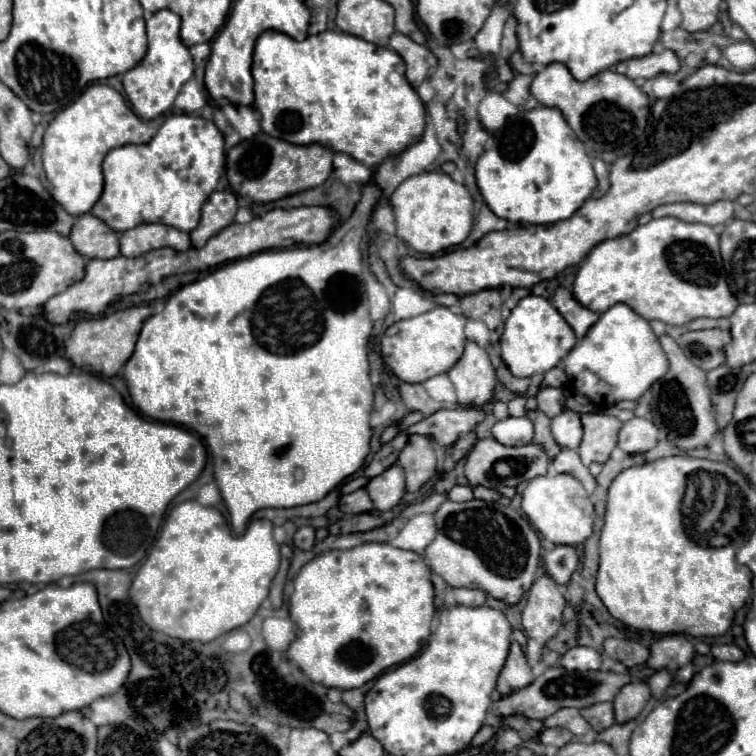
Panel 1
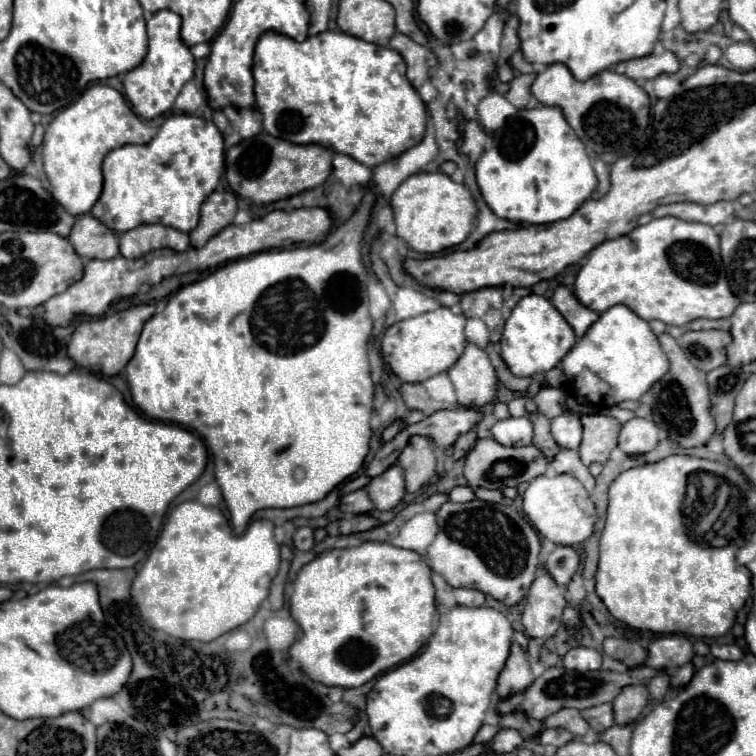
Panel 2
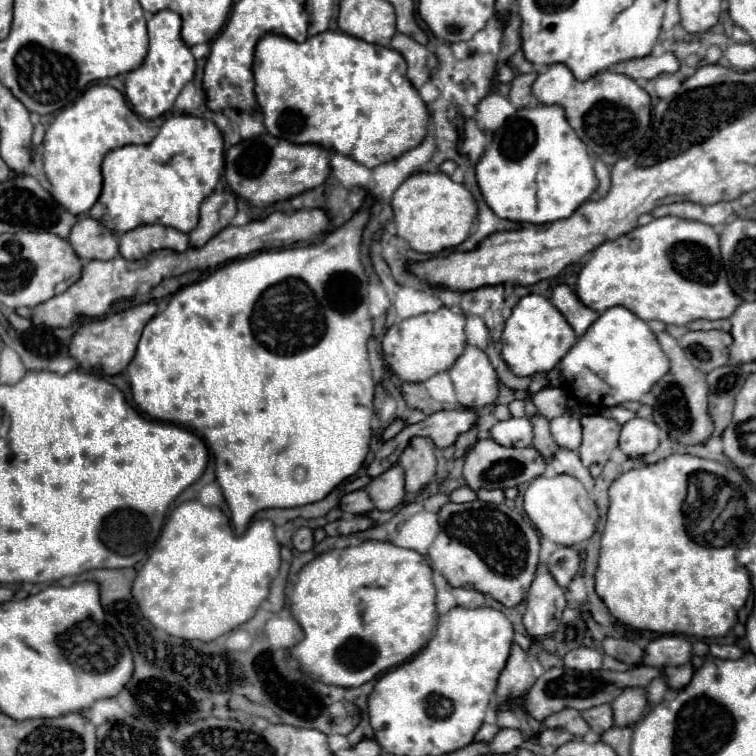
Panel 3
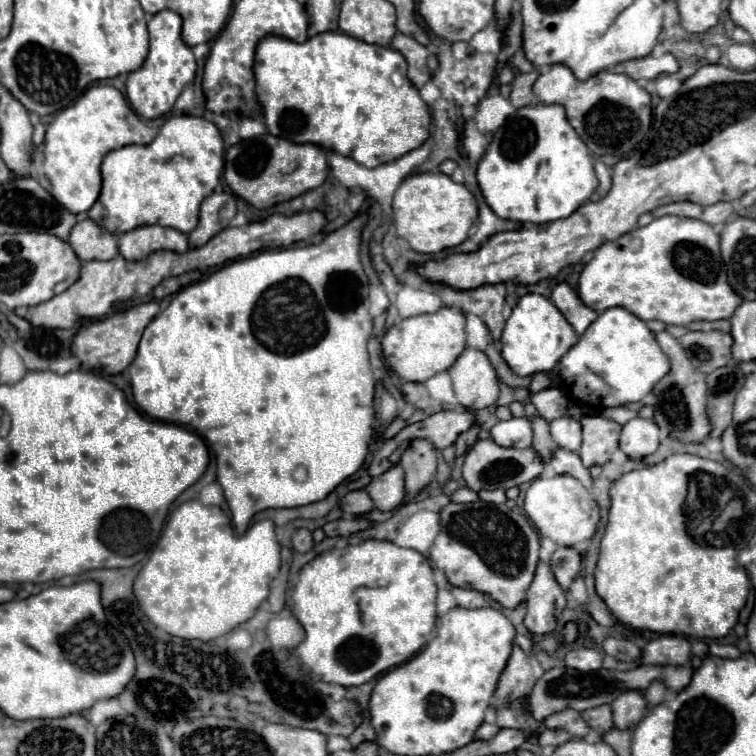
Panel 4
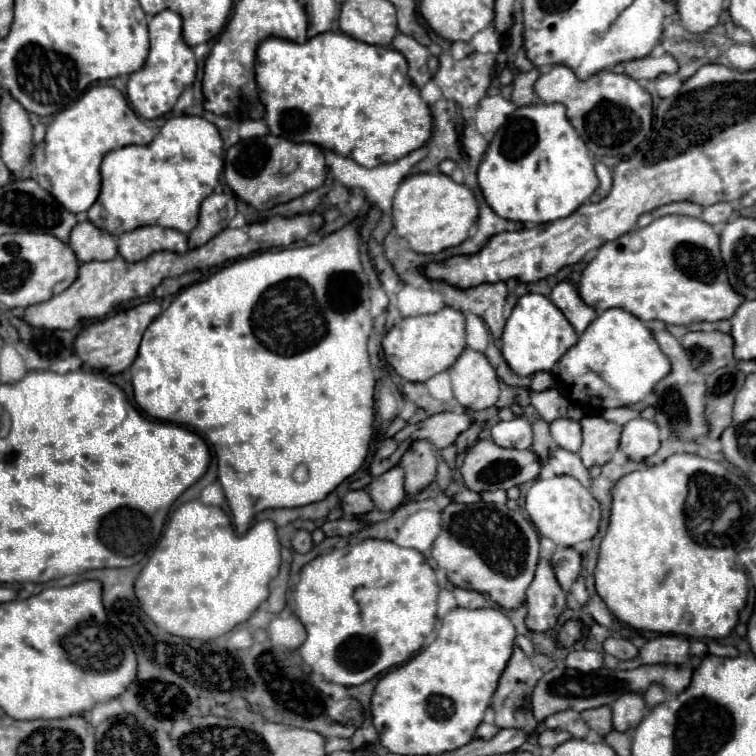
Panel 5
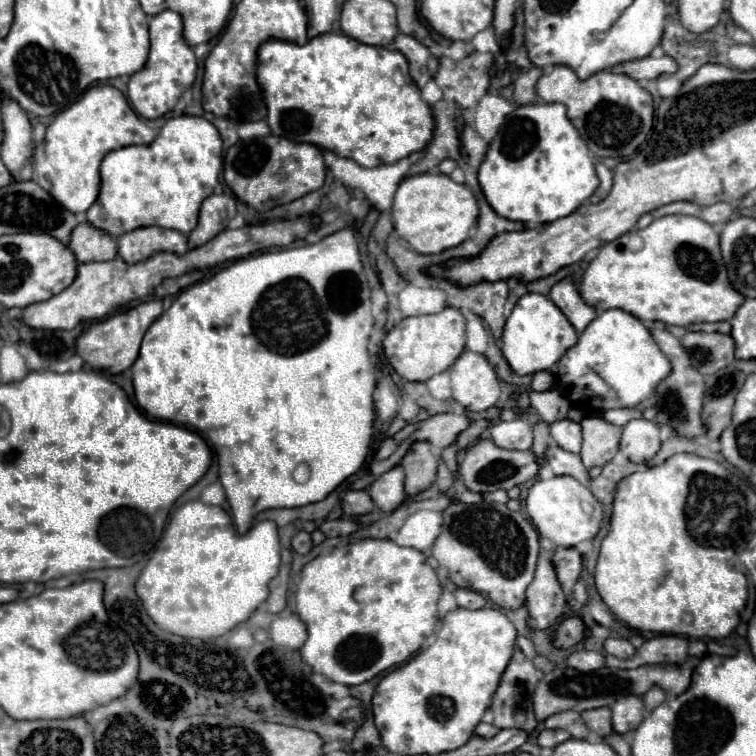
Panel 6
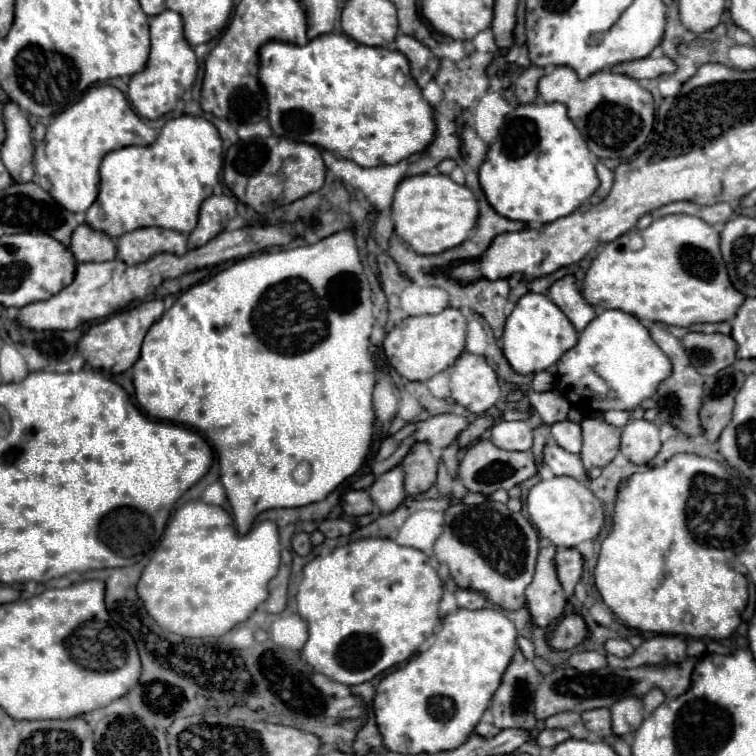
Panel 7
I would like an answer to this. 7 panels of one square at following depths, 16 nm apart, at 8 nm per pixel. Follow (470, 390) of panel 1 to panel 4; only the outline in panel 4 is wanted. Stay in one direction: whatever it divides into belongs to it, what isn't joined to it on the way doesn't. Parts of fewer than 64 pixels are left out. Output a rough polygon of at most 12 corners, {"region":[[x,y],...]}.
{"region":[[466,346],[448,370],[468,410],[496,404],[498,376],[482,350]]}

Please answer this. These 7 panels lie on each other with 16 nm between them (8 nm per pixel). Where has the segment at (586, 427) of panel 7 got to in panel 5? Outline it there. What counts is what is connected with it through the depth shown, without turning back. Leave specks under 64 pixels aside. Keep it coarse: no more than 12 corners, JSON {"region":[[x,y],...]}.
{"region":[[602,418],[580,420],[586,468],[606,464],[618,450],[622,426]]}

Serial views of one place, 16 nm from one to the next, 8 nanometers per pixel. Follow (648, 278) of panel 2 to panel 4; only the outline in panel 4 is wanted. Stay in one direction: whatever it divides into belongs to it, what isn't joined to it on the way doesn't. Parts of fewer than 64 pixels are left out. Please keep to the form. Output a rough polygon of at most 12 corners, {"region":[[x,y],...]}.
{"region":[[662,216],[596,248],[596,312],[686,326],[730,318],[718,234]]}

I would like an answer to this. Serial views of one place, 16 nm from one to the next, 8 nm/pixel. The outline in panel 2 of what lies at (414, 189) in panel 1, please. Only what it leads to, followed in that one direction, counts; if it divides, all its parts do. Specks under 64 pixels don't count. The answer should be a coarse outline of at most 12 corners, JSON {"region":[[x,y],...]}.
{"region":[[420,172],[390,204],[398,236],[422,254],[462,244],[472,194]]}

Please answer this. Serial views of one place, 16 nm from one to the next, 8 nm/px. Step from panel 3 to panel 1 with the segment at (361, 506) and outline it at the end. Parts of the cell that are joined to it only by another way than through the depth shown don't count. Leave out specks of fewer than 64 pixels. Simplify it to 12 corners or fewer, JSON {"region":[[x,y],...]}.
{"region":[[364,488],[344,494],[338,502],[344,514],[370,512],[372,500]]}

